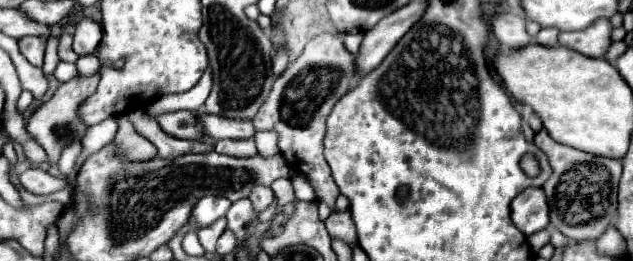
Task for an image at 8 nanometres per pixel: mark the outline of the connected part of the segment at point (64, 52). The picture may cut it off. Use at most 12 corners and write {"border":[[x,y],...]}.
{"border":[[61,35],[59,57],[75,63],[79,57],[71,49],[71,35]]}

